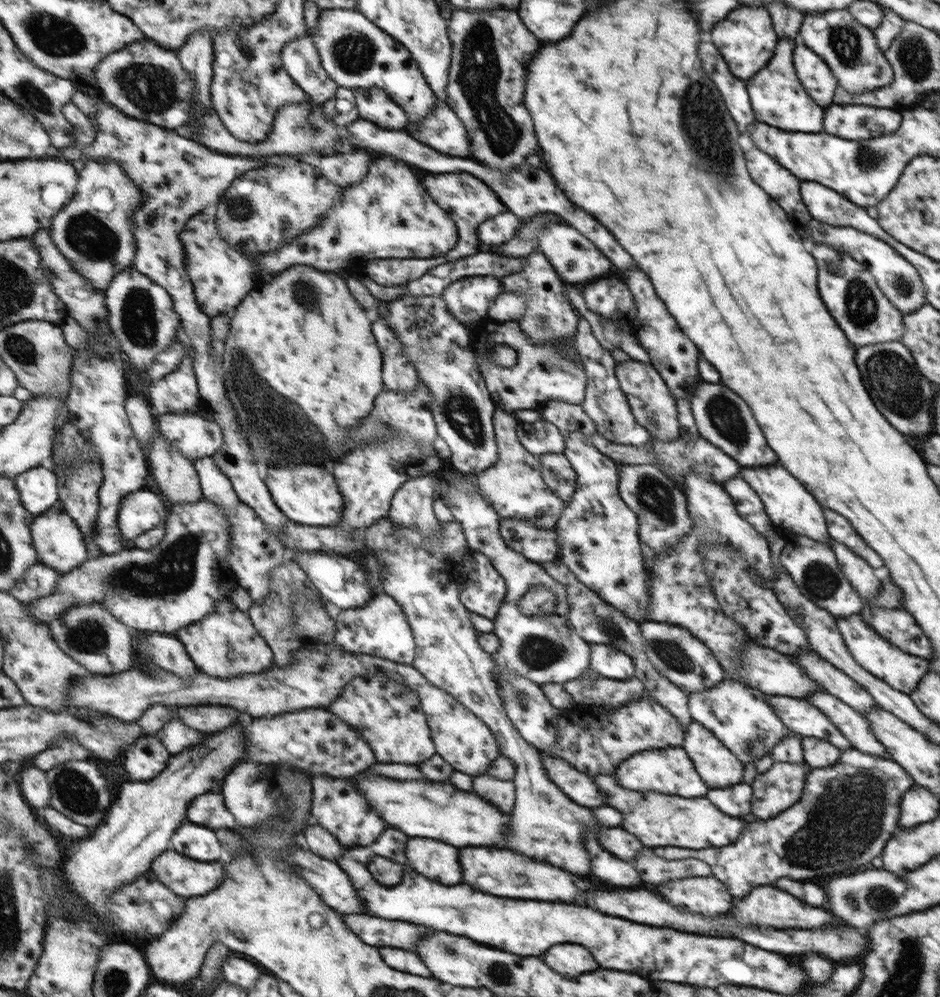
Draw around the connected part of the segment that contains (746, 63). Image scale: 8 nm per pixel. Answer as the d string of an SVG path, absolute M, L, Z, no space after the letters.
M739 6L724 21L716 23L712 30L716 30L712 32L712 40L720 44L720 52L730 66L731 72L744 81L767 66L780 39L771 20L771 14L764 6Z

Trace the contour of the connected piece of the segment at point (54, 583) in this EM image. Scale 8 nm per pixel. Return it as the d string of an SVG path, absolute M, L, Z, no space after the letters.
M39 564L26 575L25 581L16 585L11 593L20 600L30 604L36 599L45 596L52 596L64 578L60 571Z

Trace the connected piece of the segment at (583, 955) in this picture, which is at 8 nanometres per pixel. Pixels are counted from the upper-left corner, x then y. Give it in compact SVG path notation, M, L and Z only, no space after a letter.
M558 944L556 948L552 948L552 952L546 952L542 960L548 960L548 966L562 976L576 978L598 968L598 962L592 956L594 954L590 954L580 944Z

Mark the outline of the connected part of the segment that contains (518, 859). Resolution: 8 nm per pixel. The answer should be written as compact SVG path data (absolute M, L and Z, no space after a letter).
M464 847L459 849L463 882L480 892L504 898L524 898L524 900L544 900L544 902L574 902L584 890L600 886L596 880L584 880L566 870L554 868L546 862L536 862L519 852L492 847Z

